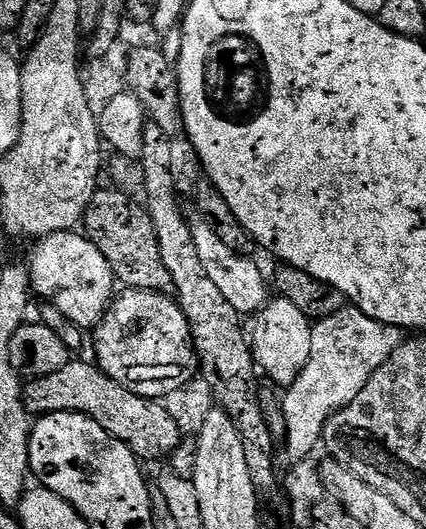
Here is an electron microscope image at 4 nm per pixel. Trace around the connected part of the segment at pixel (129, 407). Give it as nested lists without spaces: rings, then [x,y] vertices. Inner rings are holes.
[[[72,361],[48,377],[34,377],[25,384],[26,409],[31,416],[41,417],[52,413],[76,413],[89,415],[102,426],[108,434],[127,443],[130,451],[140,461],[162,459],[174,454],[184,434],[176,421],[157,399],[145,399],[121,387],[112,377],[102,372],[101,367],[90,363]]]

